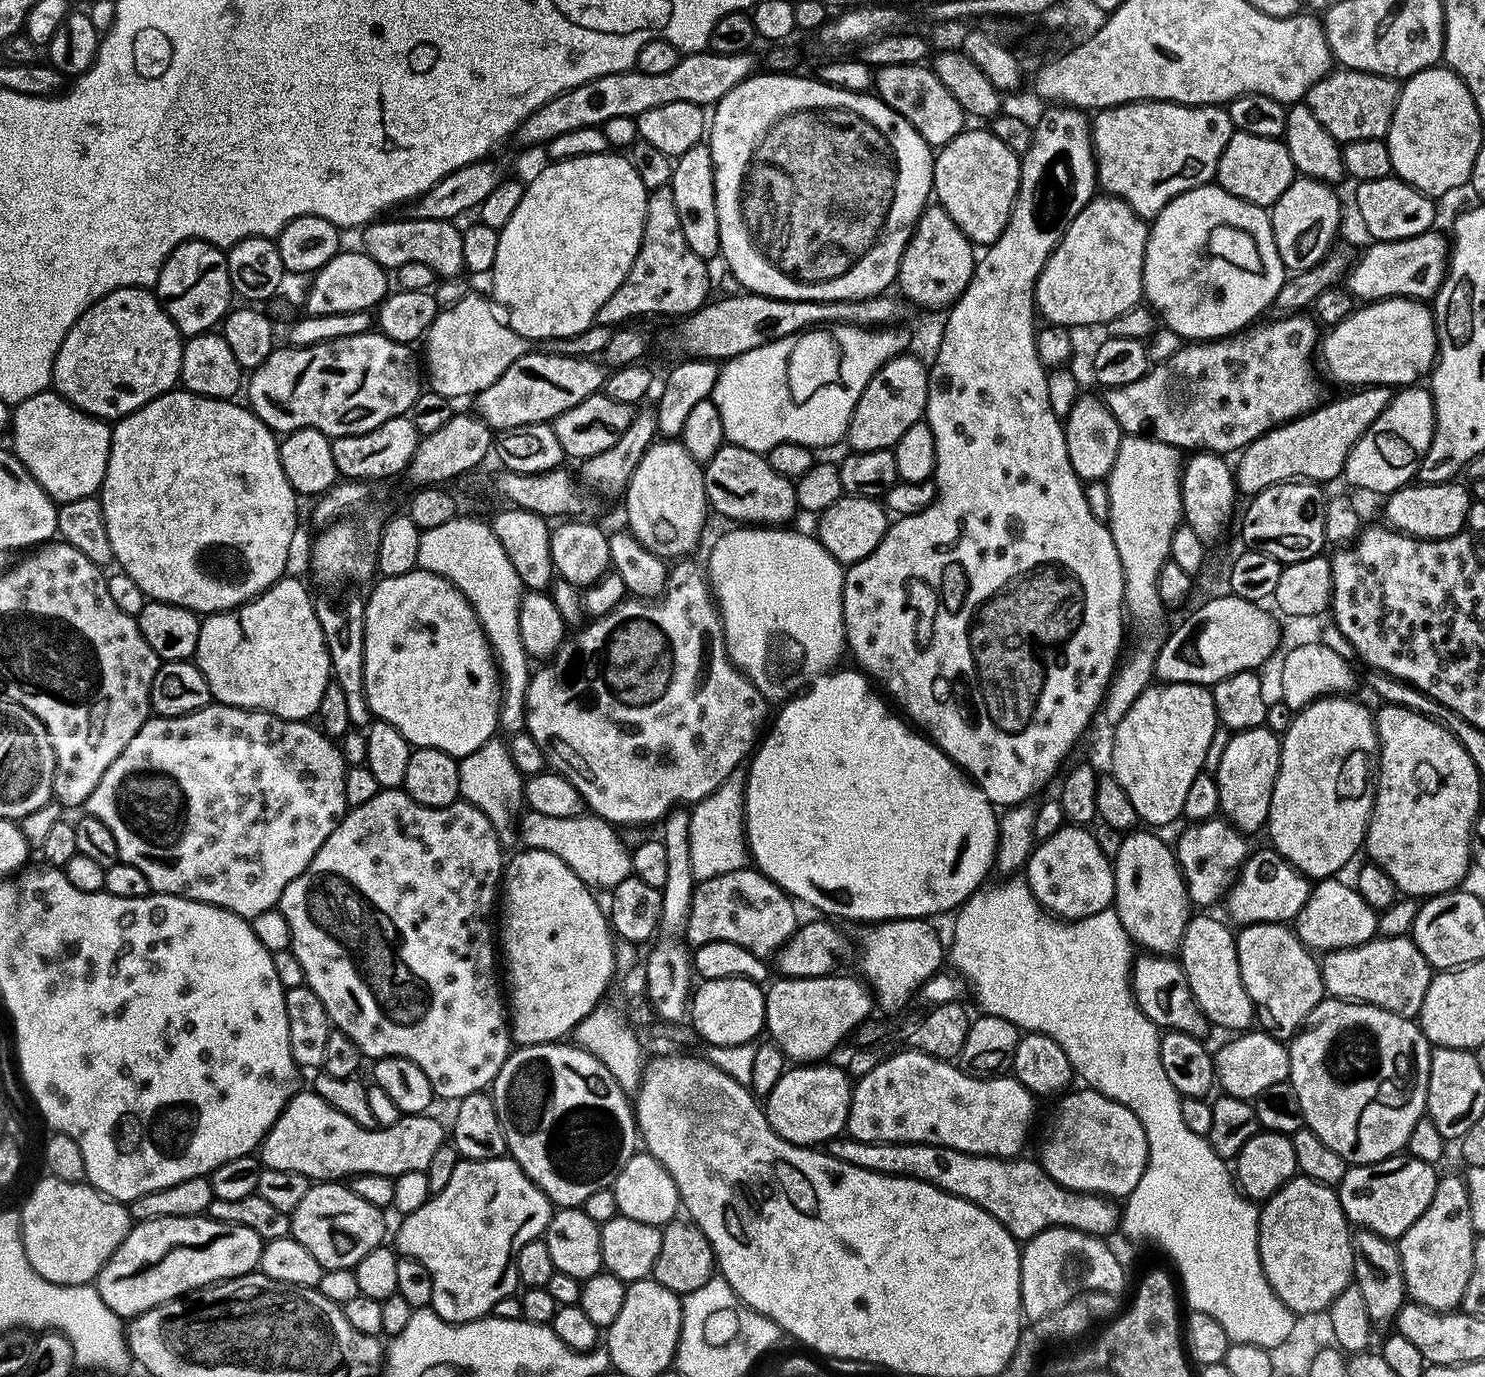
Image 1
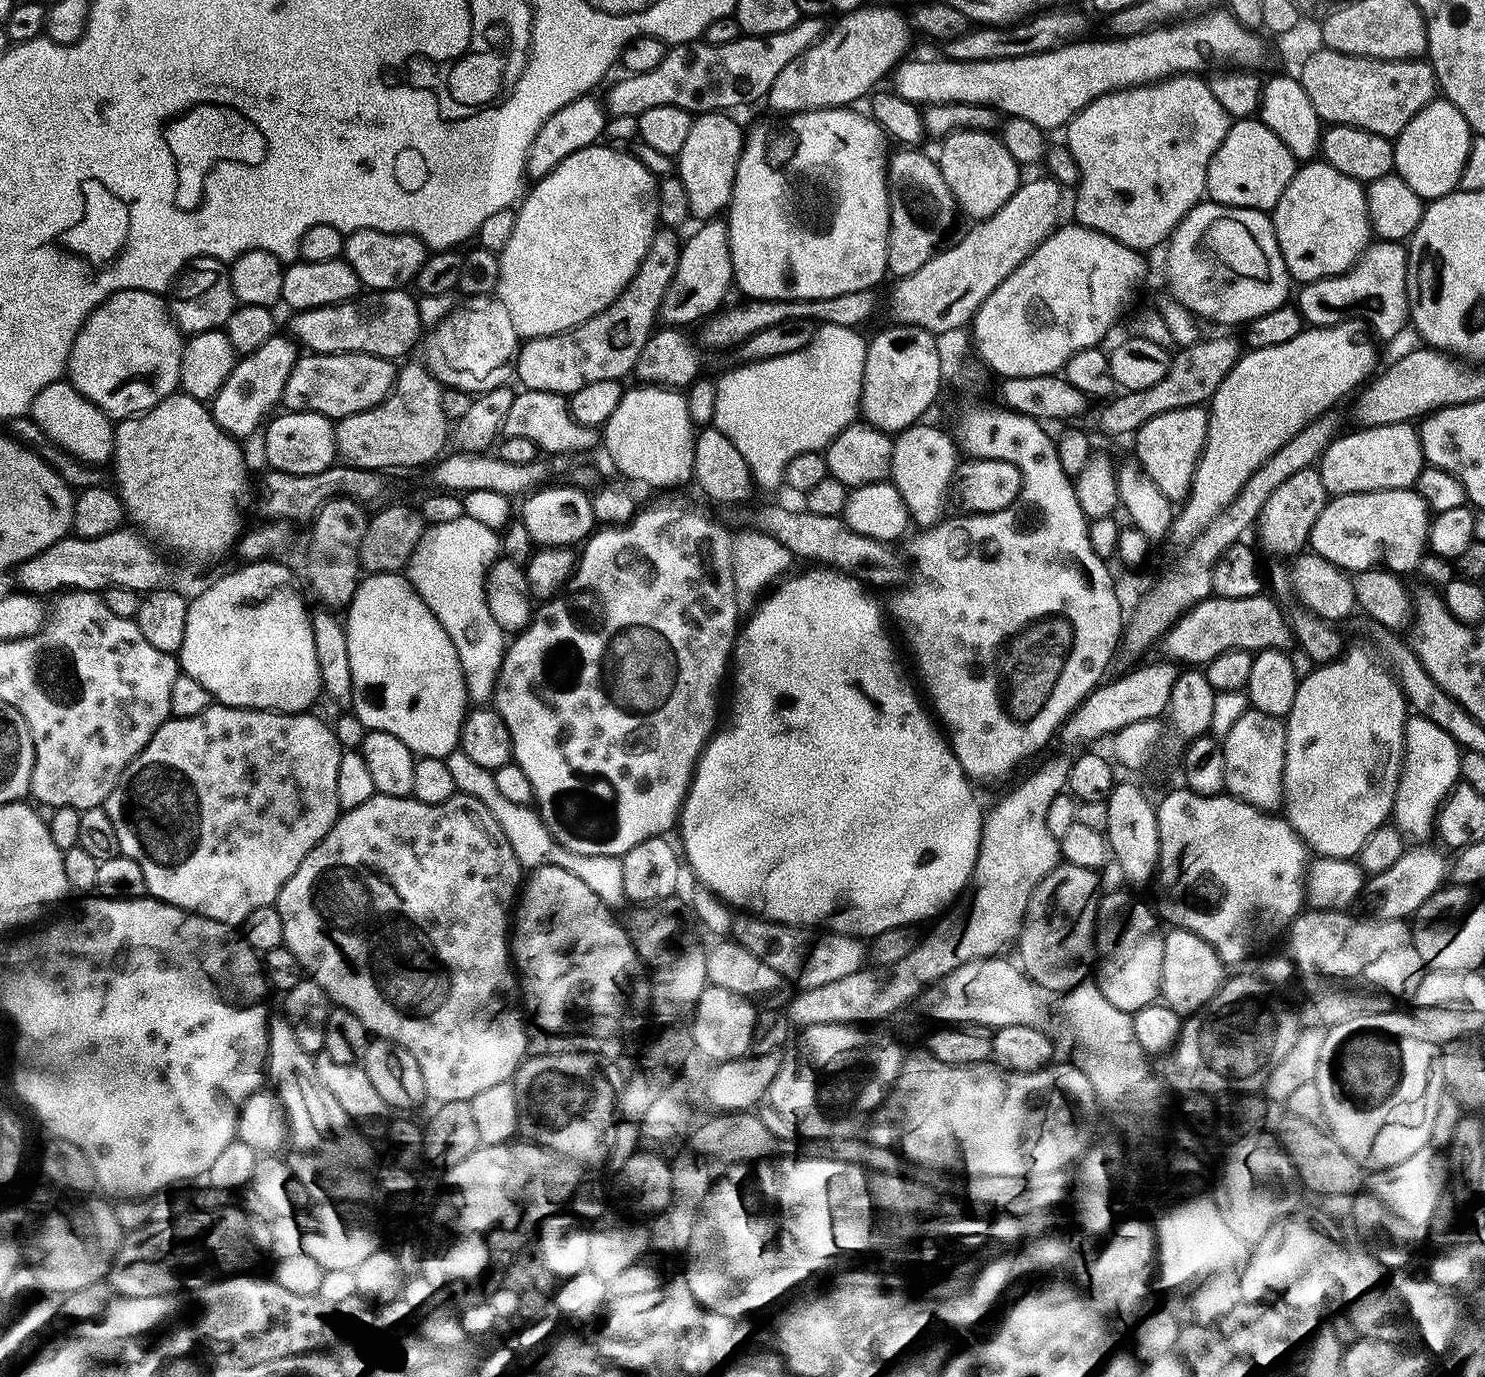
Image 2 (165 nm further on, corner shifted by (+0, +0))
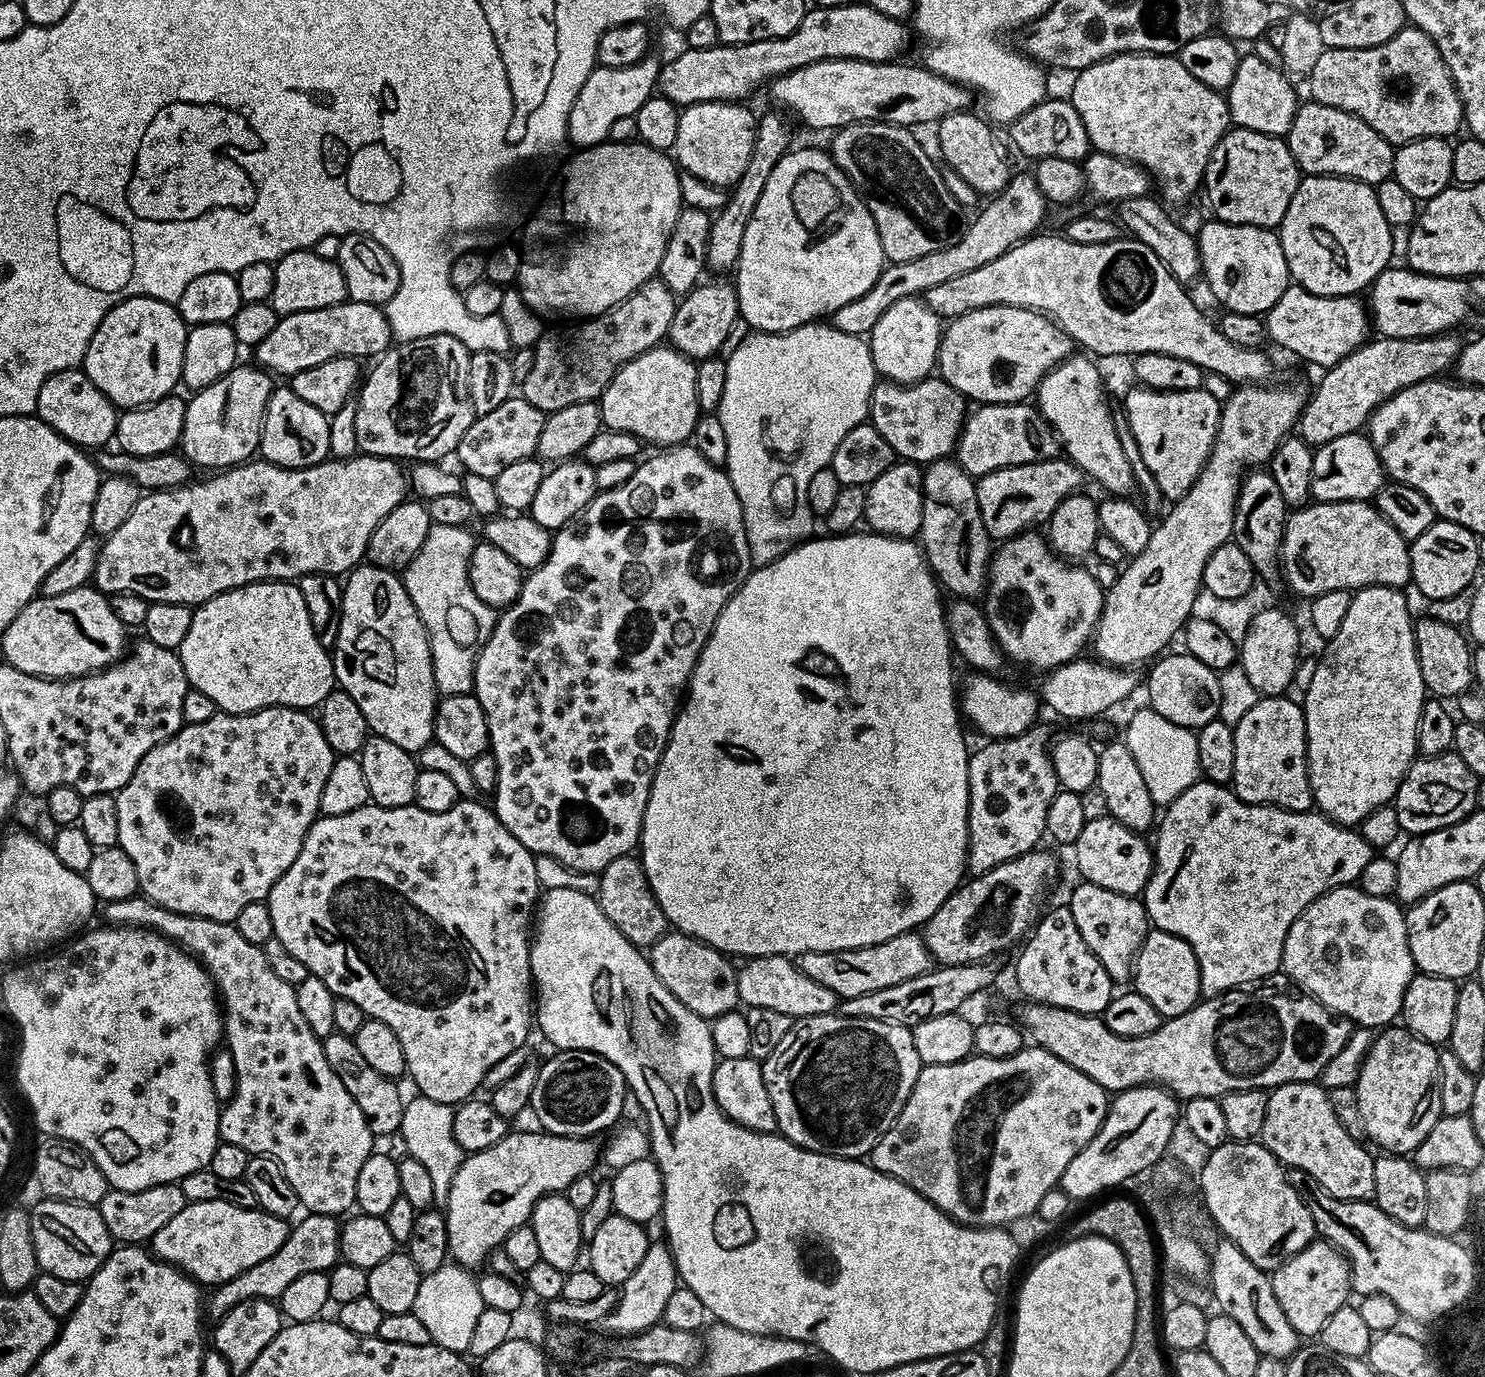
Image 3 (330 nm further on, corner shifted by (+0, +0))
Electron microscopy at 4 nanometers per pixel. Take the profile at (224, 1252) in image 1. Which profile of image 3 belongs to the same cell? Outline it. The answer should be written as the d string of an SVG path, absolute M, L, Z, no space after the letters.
M221 1200L185 1203L184 1209L152 1236L150 1251L201 1285L219 1286L270 1258L286 1242L289 1227L285 1217L261 1212L255 1206L243 1208Z

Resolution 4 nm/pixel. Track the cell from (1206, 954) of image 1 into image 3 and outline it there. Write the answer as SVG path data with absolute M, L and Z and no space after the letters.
M1152 930L1144 937L1134 965L1135 980L1135 991L1140 992L1164 1018L1186 1014L1202 999L1198 958L1185 940L1169 932Z

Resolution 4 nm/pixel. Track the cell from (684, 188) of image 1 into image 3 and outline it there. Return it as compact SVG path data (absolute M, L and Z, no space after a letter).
M702 102L689 104L681 111L678 122L678 138L674 149L674 159L683 171L702 178L702 182L717 184L722 189L736 184L750 162L754 150L757 117L740 102Z

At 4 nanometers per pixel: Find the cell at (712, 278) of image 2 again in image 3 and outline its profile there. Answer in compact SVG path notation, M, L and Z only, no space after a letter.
M768 112L759 117L754 138L754 150L750 154L750 162L746 162L746 170L742 170L742 178L731 185L728 201L719 212L712 216L712 225L708 231L708 245L704 251L707 267L713 268L716 274L735 269L736 259L742 250L742 234L746 234L746 226L750 222L750 214L754 214L754 206L758 206L758 198L762 198L762 190L770 179L770 170L784 157L790 148L790 132L788 136L788 120L780 112Z

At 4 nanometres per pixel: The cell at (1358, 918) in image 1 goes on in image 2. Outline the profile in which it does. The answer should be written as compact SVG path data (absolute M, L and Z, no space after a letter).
M1412 846L1390 866L1390 870L1382 870L1382 874L1371 877L1365 883L1362 893L1363 903L1368 903L1368 908L1373 917L1378 920L1403 920L1415 917L1416 911L1440 891L1449 879L1450 860L1436 848L1428 846Z

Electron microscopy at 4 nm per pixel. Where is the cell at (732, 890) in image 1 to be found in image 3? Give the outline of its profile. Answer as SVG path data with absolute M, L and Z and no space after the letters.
M913 930L903 932L881 944L858 948L851 952L804 952L798 958L798 967L806 978L822 982L840 1000L858 998L862 994L874 994L874 990L886 990L886 986L898 986L918 978L933 967L932 955L924 944L923 935Z

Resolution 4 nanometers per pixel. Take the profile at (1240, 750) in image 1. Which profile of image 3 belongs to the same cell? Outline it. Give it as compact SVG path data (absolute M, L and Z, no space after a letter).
M1287 695L1260 698L1236 725L1234 774L1230 785L1239 800L1248 804L1270 804L1290 812L1307 812L1313 807L1308 777L1306 722L1299 703Z

